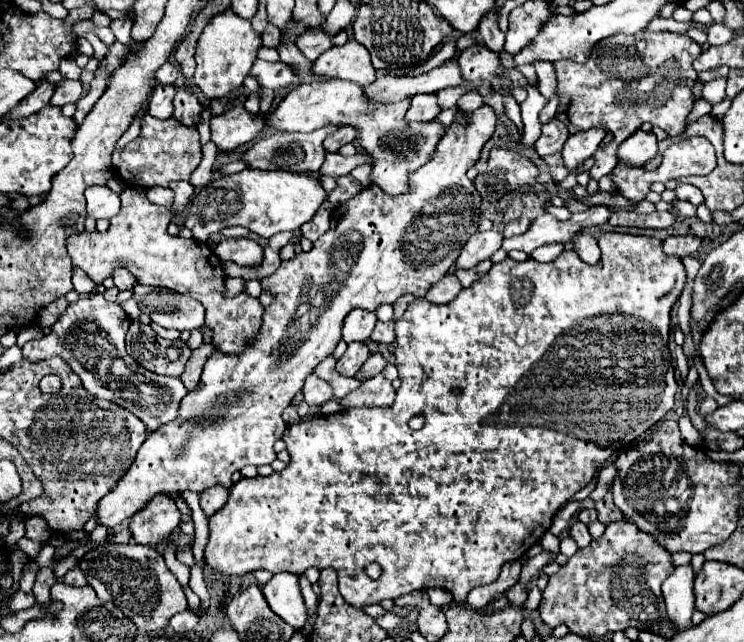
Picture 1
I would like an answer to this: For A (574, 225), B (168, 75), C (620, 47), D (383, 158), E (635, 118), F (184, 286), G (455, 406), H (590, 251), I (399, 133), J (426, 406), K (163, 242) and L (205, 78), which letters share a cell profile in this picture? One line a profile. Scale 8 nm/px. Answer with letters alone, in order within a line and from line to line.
A
B
C E
D I
F K
G J
H
L

